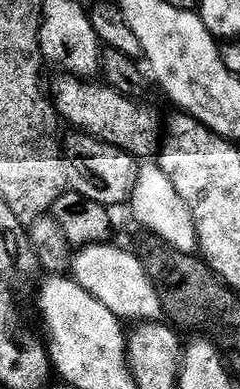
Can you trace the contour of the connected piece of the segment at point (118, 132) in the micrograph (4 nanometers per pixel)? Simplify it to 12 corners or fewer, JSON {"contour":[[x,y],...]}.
{"contour":[[61,76],[57,113],[138,160],[162,145],[156,112],[116,85]]}

